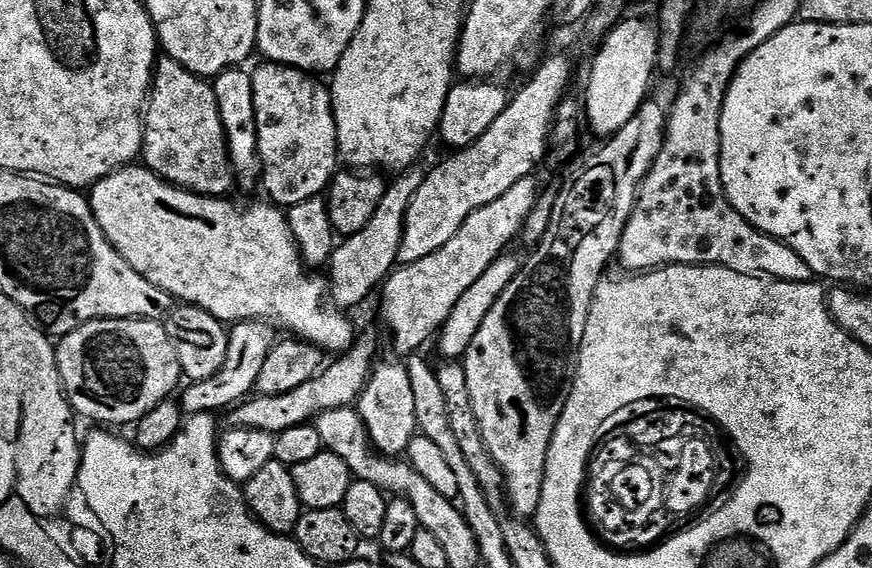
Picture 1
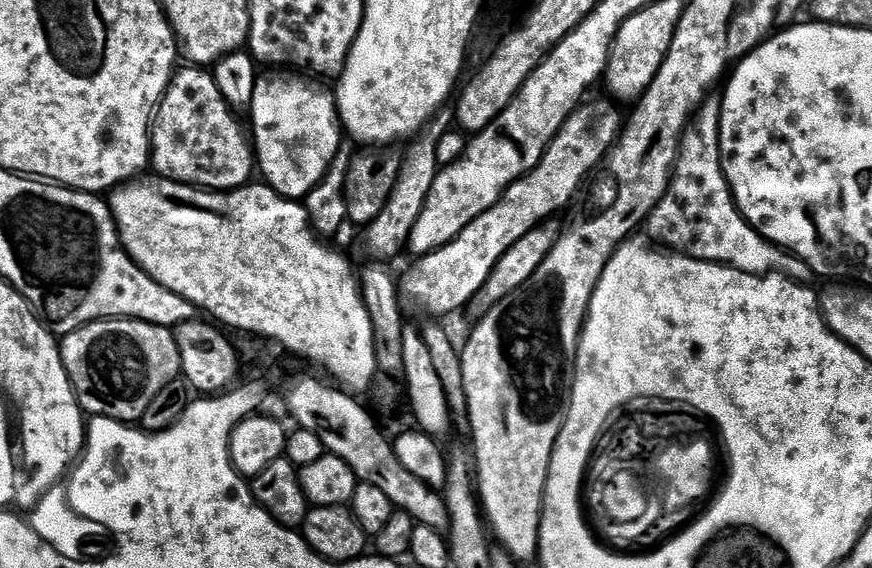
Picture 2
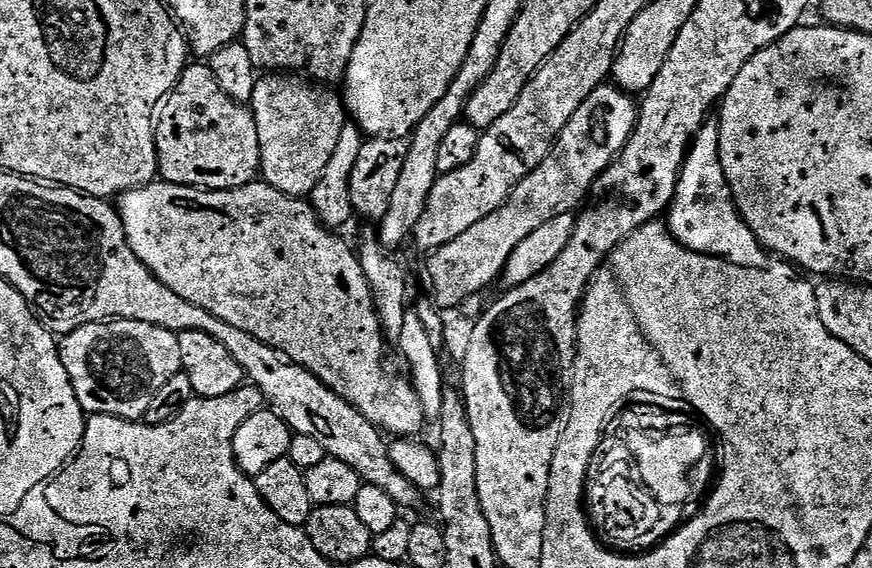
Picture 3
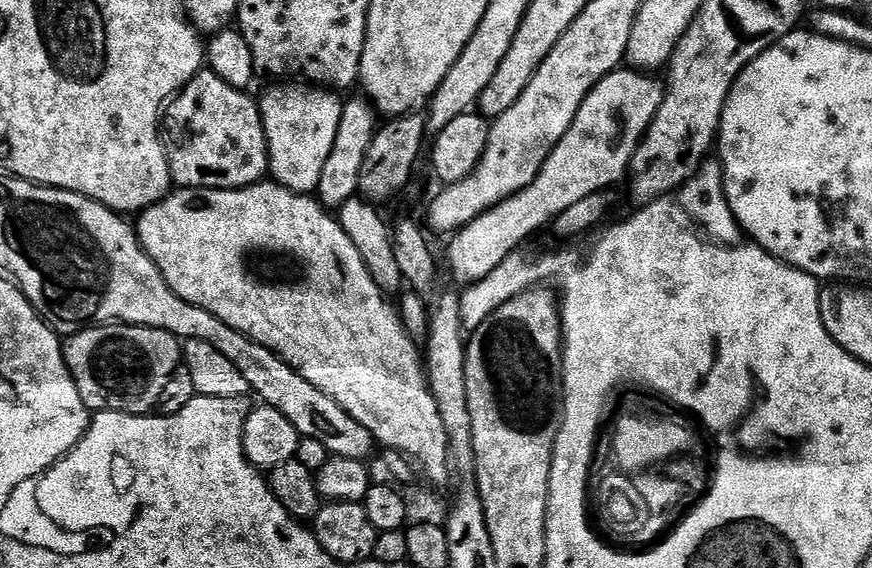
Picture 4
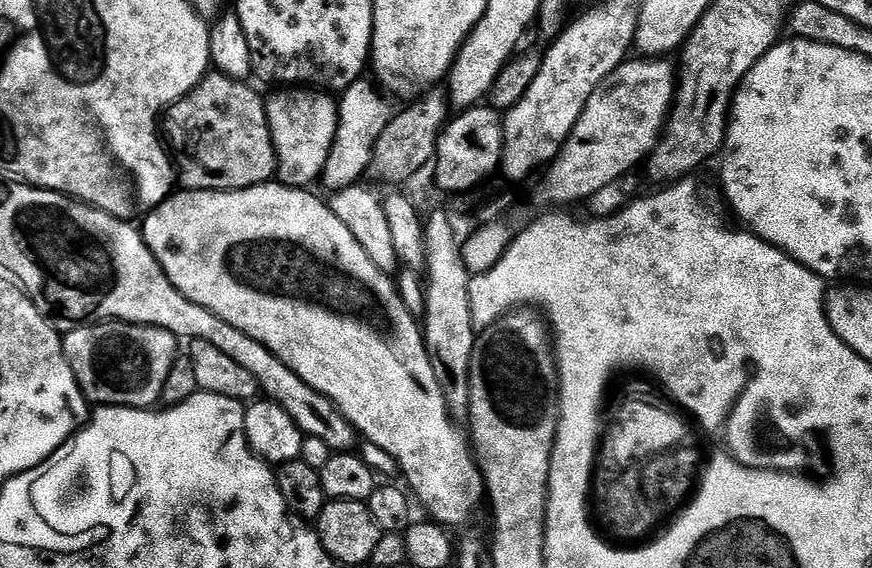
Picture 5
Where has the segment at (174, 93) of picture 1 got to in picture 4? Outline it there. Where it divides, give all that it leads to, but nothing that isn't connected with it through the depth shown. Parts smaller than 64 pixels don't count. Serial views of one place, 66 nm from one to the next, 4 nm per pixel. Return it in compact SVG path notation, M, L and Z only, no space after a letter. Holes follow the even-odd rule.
M201 67L199 72L194 74L194 78L179 92L171 97L170 103L163 109L160 121L160 141L164 144L164 153L168 159L168 169L172 175L172 183L176 188L249 188L252 184L259 184L265 179L269 171L268 166L268 143L264 133L264 123L260 117L260 105L255 99L248 97L247 91L235 88L227 84L211 68Z

